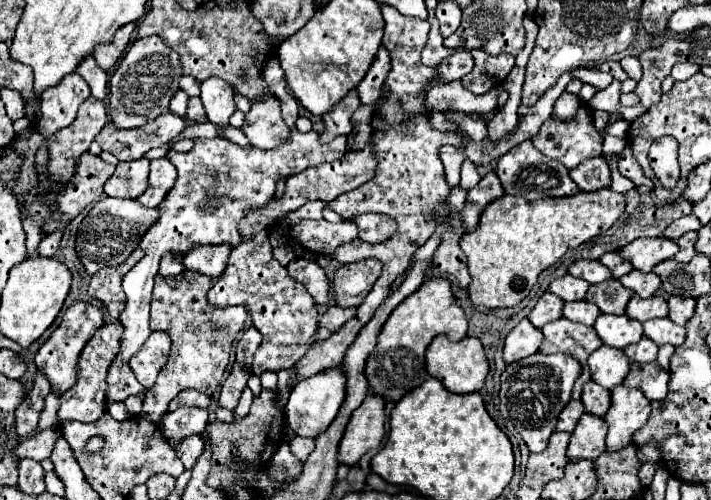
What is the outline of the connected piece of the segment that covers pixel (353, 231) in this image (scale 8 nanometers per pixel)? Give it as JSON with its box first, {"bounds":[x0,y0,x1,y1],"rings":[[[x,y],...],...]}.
{"bounds":[292,220,358,256],"rings":[[[304,220],[294,226],[292,234],[298,236],[298,242],[306,250],[330,256],[340,244],[358,238],[358,226],[354,222],[330,224],[326,220]]]}

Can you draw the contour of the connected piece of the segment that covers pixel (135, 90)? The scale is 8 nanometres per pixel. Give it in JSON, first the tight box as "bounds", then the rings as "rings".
{"bounds":[108,36,182,128],"rings":[[[158,36],[138,38],[110,80],[108,112],[112,122],[116,122],[120,128],[138,128],[168,112],[170,98],[174,92],[178,92],[178,80],[182,76],[180,72],[182,64],[178,52],[168,48],[162,40],[158,40]]]}

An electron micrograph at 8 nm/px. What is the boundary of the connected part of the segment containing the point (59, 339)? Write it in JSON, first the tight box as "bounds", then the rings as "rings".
{"bounds":[34,302,104,394],"rings":[[[76,302],[76,304],[72,304],[66,310],[66,314],[62,318],[62,324],[40,346],[40,350],[38,350],[36,358],[34,358],[34,364],[48,378],[48,382],[52,384],[52,392],[64,394],[66,390],[70,390],[76,384],[76,380],[78,380],[78,358],[80,358],[80,350],[94,336],[94,332],[104,324],[102,316],[104,314],[100,312],[100,308],[96,308],[92,304]]]}

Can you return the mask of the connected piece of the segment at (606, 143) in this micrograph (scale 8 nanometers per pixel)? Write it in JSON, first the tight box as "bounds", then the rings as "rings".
{"bounds":[602,138,626,156],"rings":[[[622,138],[603,139],[603,147],[602,147],[603,156],[609,153],[620,154],[625,146],[626,146],[626,142]]]}

